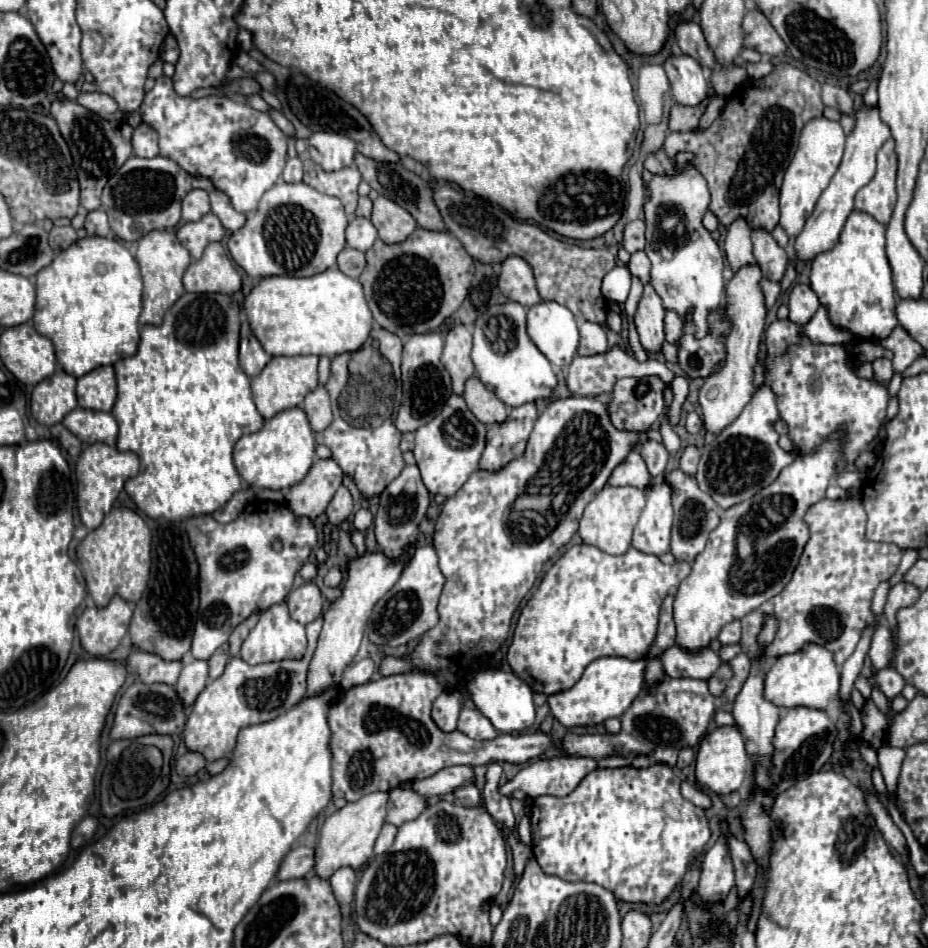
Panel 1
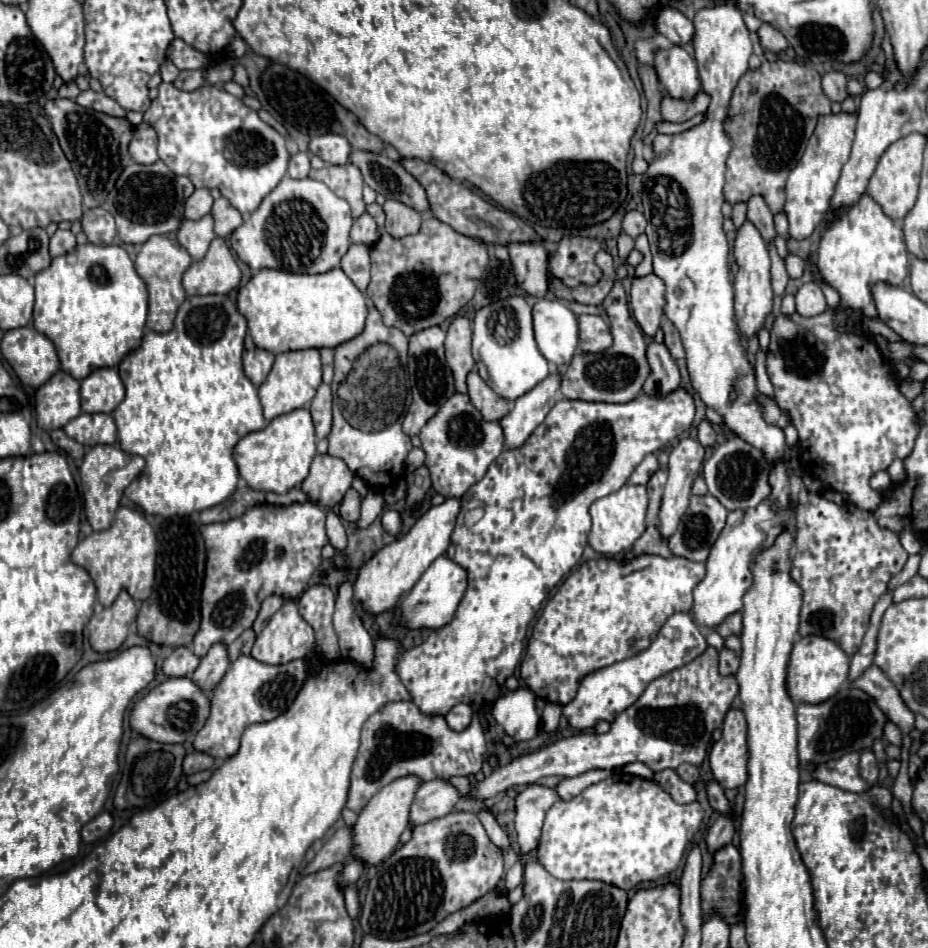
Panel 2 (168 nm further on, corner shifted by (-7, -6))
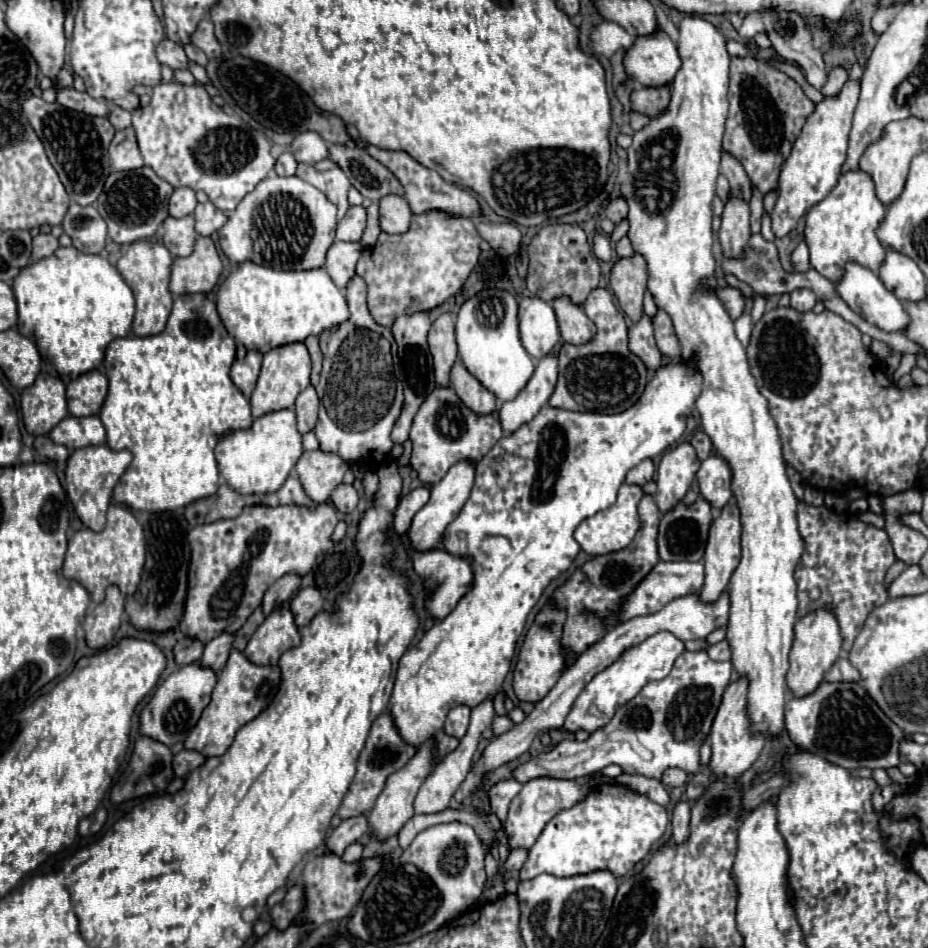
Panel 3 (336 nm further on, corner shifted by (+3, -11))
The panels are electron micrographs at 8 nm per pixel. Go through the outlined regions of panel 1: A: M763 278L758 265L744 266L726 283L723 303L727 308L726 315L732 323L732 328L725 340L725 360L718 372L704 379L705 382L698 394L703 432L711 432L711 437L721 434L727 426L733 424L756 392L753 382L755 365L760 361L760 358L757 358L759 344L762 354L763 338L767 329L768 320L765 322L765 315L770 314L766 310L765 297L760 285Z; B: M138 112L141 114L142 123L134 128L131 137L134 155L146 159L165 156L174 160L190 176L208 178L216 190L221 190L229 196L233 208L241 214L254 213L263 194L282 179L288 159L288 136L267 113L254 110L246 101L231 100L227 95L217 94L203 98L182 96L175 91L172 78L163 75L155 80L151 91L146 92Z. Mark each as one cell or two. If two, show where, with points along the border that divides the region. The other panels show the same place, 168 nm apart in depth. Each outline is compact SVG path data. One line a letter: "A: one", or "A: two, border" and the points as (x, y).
A: one
B: two, border (142, 123), (147, 123), (157, 134), (158, 152), (160, 154)

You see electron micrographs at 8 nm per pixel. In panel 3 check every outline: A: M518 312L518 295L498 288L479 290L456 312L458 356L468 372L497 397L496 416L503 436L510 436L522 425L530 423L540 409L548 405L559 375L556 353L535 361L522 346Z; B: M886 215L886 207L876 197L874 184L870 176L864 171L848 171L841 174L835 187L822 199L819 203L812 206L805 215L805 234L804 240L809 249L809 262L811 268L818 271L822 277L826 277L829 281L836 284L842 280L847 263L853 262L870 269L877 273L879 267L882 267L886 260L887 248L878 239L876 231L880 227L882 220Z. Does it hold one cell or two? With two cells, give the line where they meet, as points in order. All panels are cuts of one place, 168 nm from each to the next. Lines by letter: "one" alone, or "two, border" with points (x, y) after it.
A: two, border (536, 361), (533, 373), (515, 396), (510, 400), (498, 403)
B: one

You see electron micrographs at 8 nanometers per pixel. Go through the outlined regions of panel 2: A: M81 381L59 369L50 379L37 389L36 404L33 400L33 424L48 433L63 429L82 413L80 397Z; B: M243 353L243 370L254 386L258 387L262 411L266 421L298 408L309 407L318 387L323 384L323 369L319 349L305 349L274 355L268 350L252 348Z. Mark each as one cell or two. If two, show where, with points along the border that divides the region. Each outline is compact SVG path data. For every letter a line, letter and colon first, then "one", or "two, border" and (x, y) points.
A: one
B: two, border (275, 355), (269, 372), (259, 387)

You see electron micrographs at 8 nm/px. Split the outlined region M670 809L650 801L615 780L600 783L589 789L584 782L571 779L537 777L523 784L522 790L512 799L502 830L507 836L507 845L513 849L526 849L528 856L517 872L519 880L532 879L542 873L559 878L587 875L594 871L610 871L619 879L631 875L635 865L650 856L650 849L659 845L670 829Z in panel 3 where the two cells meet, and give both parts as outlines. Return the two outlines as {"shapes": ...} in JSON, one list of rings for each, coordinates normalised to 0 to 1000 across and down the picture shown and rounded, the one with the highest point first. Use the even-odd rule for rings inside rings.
{"shapes":[[[[579,820],[564,827],[563,833],[552,843],[547,852],[545,867],[541,876],[546,882],[546,891],[553,896],[570,896],[578,889],[586,871],[593,864],[602,858],[605,853],[616,851],[623,845],[629,843],[634,835],[634,829],[629,825],[615,822],[594,822],[594,820]]],[[[663,823],[647,826],[639,830],[629,843],[616,851],[605,853],[593,864],[578,889],[568,896],[569,903],[557,920],[557,926],[559,928],[573,927],[584,921],[602,926],[614,926],[640,921],[640,919],[657,919],[657,922],[671,927],[682,921],[684,912],[689,912],[695,904],[703,901],[700,896],[710,891],[717,883],[716,880],[722,874],[722,869],[722,853],[700,845],[698,841],[681,834],[675,828],[669,828]]]]}

